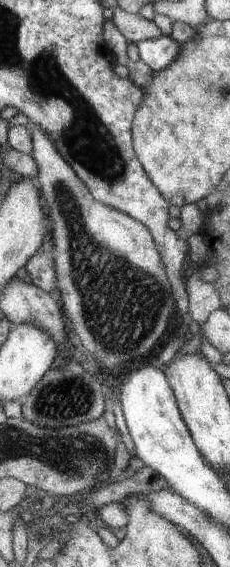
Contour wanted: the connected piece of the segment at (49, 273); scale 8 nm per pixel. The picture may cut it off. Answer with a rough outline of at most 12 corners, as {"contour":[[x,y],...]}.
{"contour":[[48,227],[42,245],[23,265],[31,283],[56,289]]}

